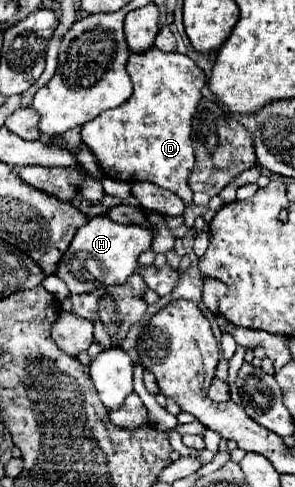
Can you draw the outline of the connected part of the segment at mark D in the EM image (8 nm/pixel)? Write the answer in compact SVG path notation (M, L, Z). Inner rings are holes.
M155 46L141 56L131 54L127 72L133 80L131 98L119 108L107 110L83 124L81 138L97 156L107 178L129 184L151 182L191 204L193 190L187 186L187 178L195 166L191 120L201 100L205 74L189 56L179 52L165 54Z

